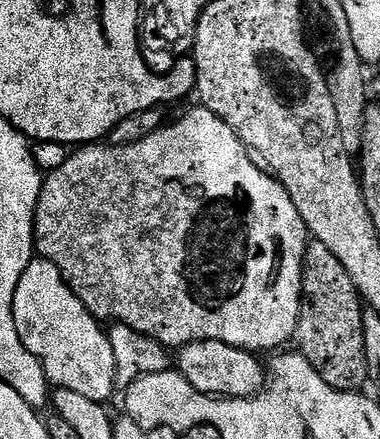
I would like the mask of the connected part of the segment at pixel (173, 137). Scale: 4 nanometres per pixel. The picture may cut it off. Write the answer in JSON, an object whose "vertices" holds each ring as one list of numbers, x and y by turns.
{"vertices":[[186,110,178,123,173,123,170,127,161,127,158,131,154,131,152,130,150,133,145,134,139,143,132,146,133,163,61,163,50,175,48,172,44,176,41,196,37,202,37,222,35,224,35,247,39,252,40,258,42,255,43,258,50,259,57,266,58,273,65,278,62,280,81,298,83,305,87,305,87,309,98,321,110,319,110,324,129,326,131,329,137,330,139,334,145,334,147,337,153,338,165,348,177,349,186,347,189,343,221,341,244,351,262,353,261,351,273,351,276,347,283,346,289,338,294,338,297,335,297,325,301,321,301,301,303,298,303,274,305,272,307,232,303,217,299,217,299,209,295,209,295,201,291,201,291,197,286,191,273,191,273,183,277,180,275,173,269,167,263,169,261,164,251,154,249,148,245,146,242,139,215,113,210,113,209,115,193,115,190,110]]}

